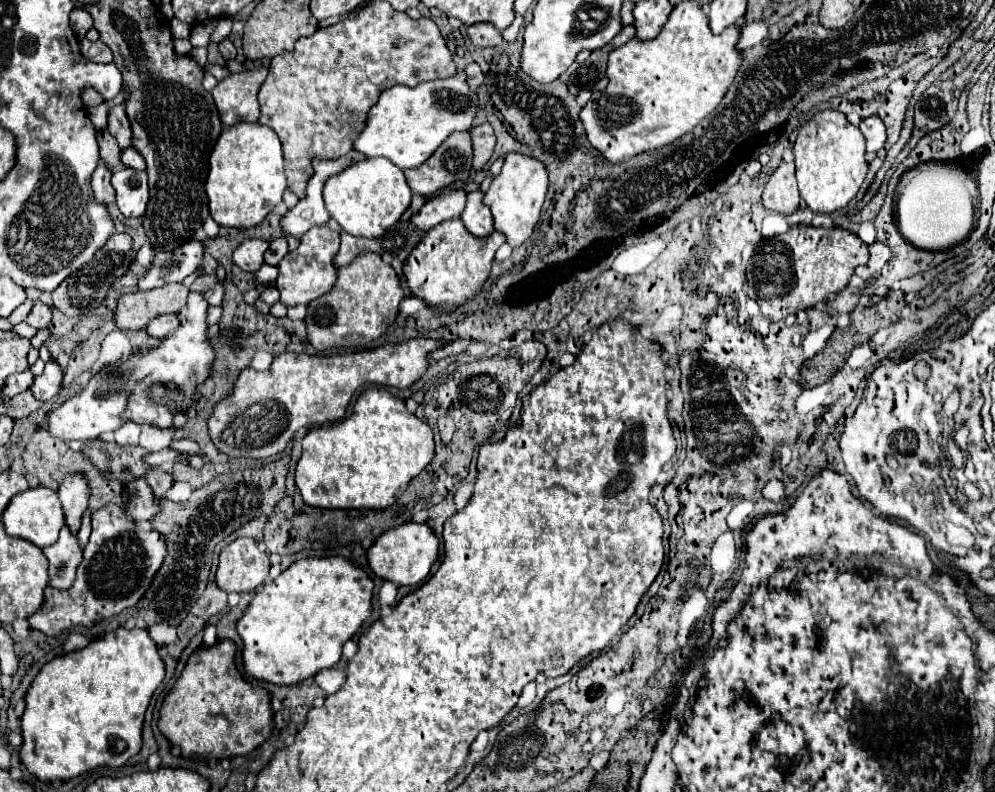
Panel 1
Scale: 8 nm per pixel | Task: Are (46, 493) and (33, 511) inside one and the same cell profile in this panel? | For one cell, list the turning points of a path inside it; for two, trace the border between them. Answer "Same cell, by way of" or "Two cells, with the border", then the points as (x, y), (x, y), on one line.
Same cell, by way of (37, 500)

